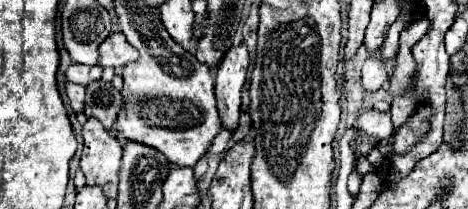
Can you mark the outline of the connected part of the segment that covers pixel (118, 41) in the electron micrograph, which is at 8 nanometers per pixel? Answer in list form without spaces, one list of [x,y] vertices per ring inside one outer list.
[[[111,33],[99,47],[99,65],[103,67],[123,67],[137,57],[137,49],[127,43],[123,33]]]

